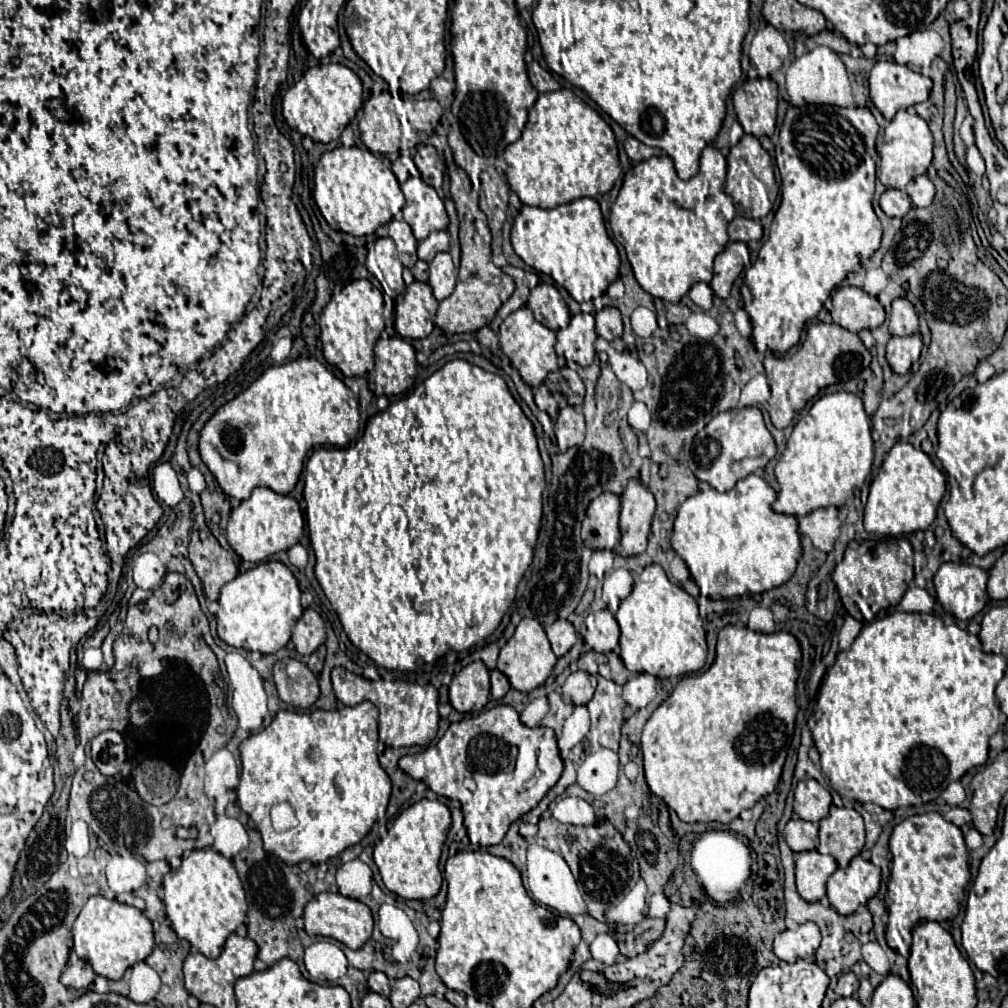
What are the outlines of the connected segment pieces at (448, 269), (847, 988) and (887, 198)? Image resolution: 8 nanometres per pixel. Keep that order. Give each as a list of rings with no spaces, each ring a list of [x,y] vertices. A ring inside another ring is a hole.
[[[449,252],[437,254],[429,266],[431,266],[429,268],[429,286],[433,288],[435,298],[441,302],[453,292],[455,282],[457,282],[457,270],[451,262]]]
[[[848,972],[838,978],[834,991],[839,997],[851,997],[858,989],[859,980],[853,972]]]
[[[887,188],[881,198],[879,198],[879,206],[887,216],[897,216],[903,218],[909,210],[911,210],[911,198],[907,196],[905,190],[895,190],[895,188]]]

